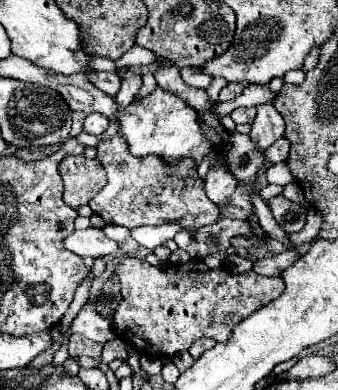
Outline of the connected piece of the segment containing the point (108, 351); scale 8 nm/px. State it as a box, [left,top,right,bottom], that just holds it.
[101,338,127,364]

